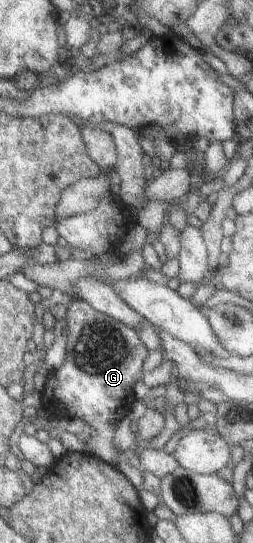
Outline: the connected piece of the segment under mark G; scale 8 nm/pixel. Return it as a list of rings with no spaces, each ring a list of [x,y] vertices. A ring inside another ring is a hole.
[[[79,298],[72,299],[67,308],[67,358],[63,366],[54,372],[51,386],[45,386],[45,394],[39,394],[36,400],[47,412],[62,409],[65,417],[83,420],[92,428],[91,437],[85,442],[86,452],[93,453],[105,462],[116,465],[117,456],[121,452],[114,445],[117,438],[115,428],[138,402],[133,388],[143,378],[143,364],[145,364],[145,358],[149,356],[149,350],[141,342],[138,330],[104,312],[95,310],[87,301]]]

